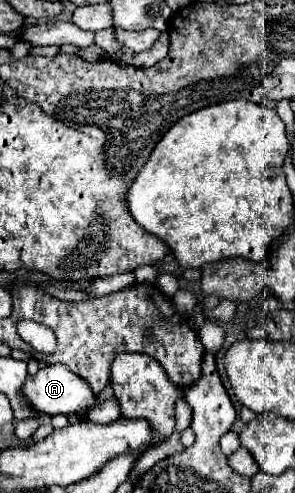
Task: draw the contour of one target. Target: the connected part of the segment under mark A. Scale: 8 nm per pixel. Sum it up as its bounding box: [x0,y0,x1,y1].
[23,365,97,415]

